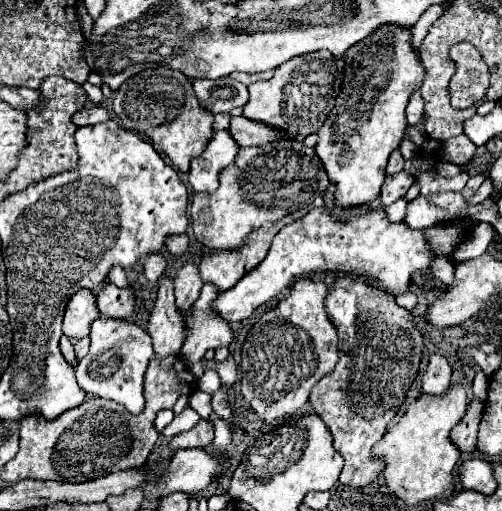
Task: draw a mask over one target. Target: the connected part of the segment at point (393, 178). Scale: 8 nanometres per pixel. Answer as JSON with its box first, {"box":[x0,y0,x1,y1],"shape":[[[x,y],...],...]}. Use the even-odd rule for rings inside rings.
{"box":[380,171,414,205],"shape":[[[400,171],[396,175],[388,175],[386,181],[382,185],[382,193],[380,193],[380,201],[382,205],[392,205],[394,201],[398,201],[408,187],[414,183],[414,175]]]}

